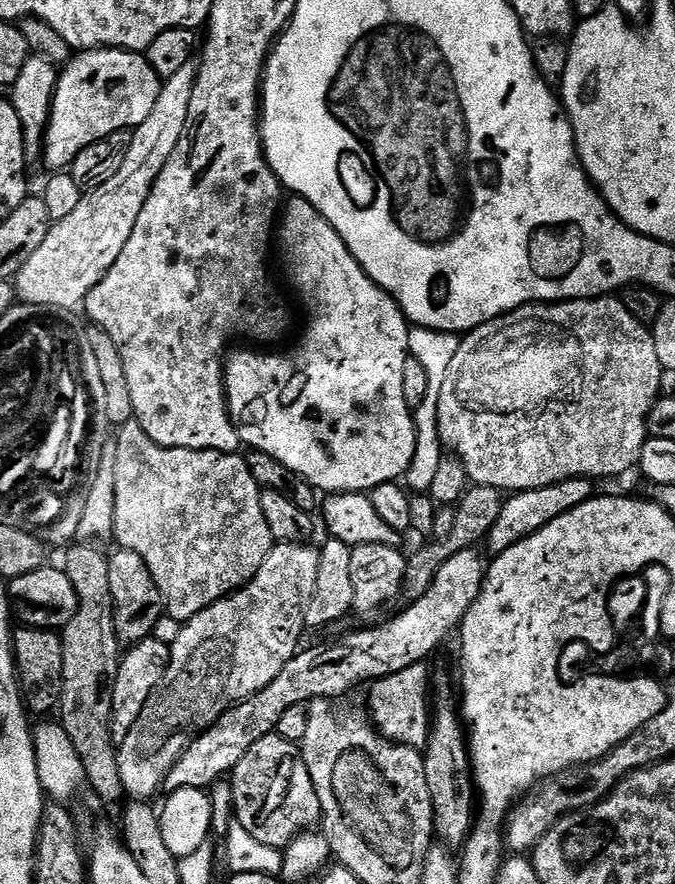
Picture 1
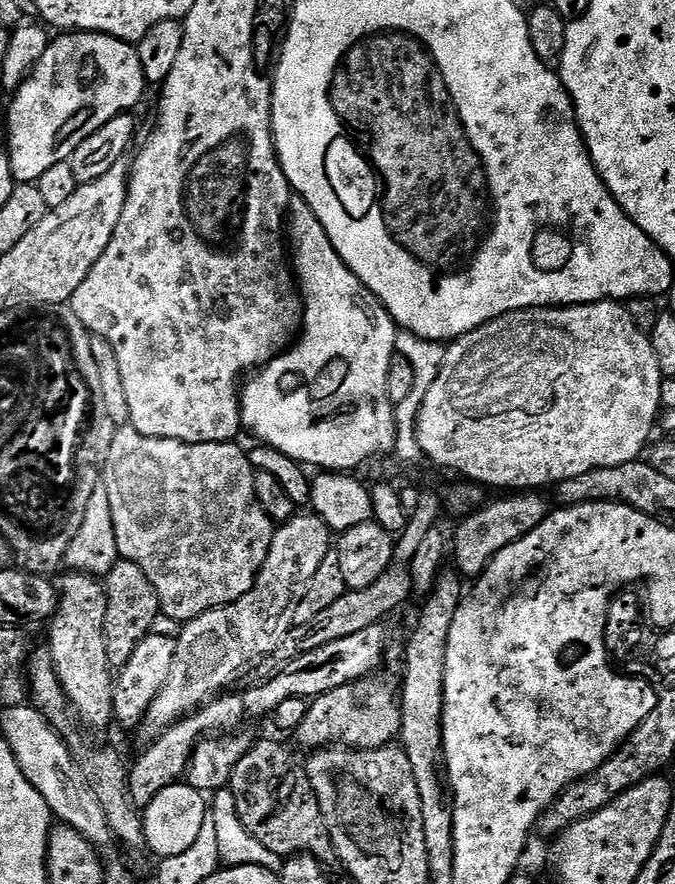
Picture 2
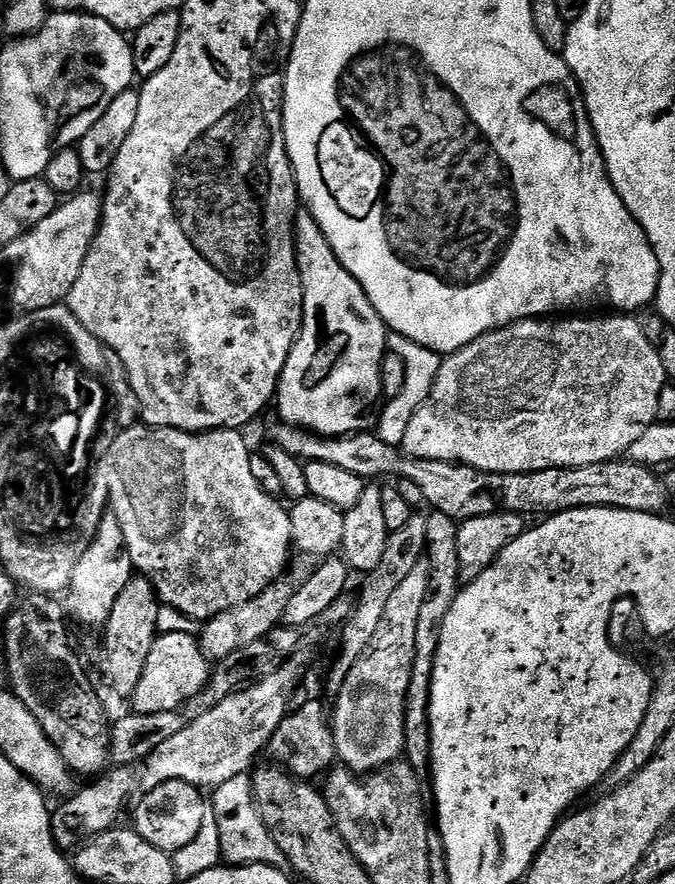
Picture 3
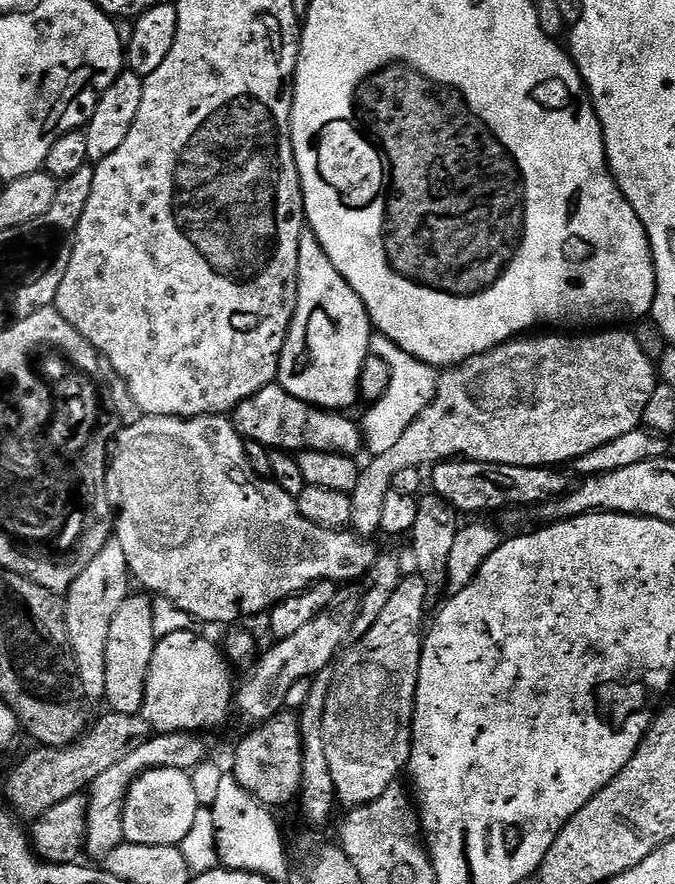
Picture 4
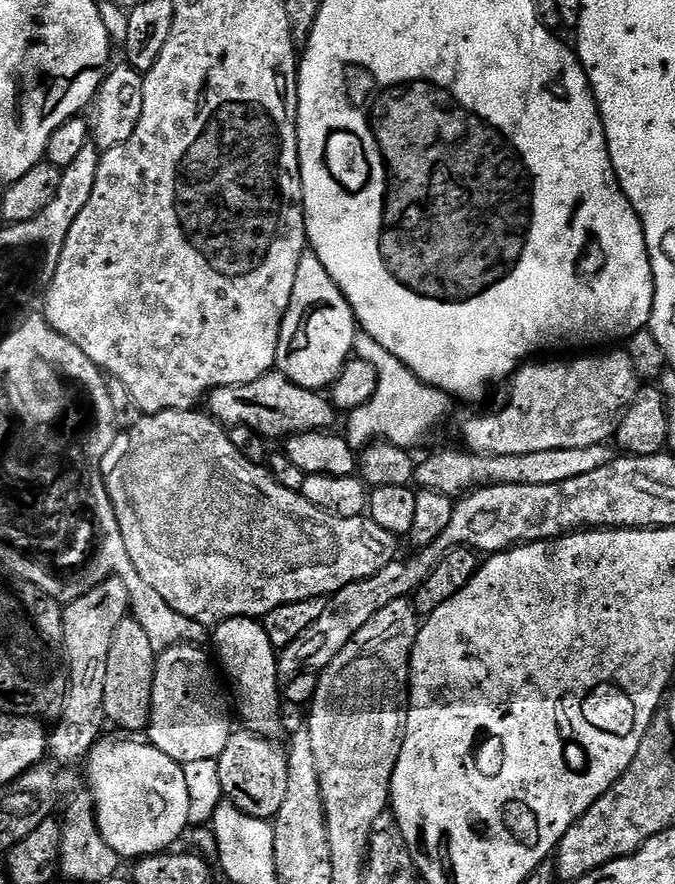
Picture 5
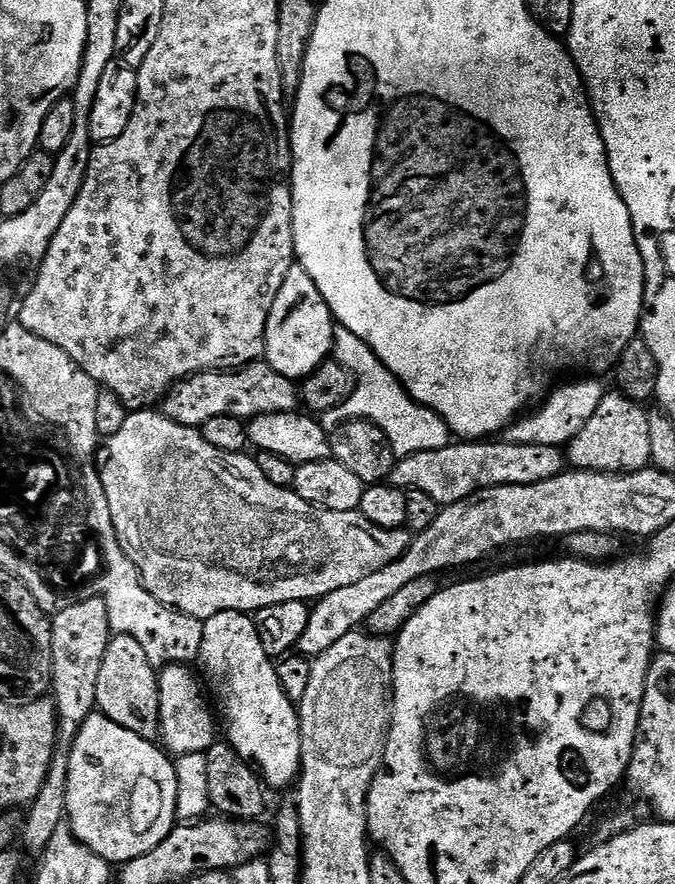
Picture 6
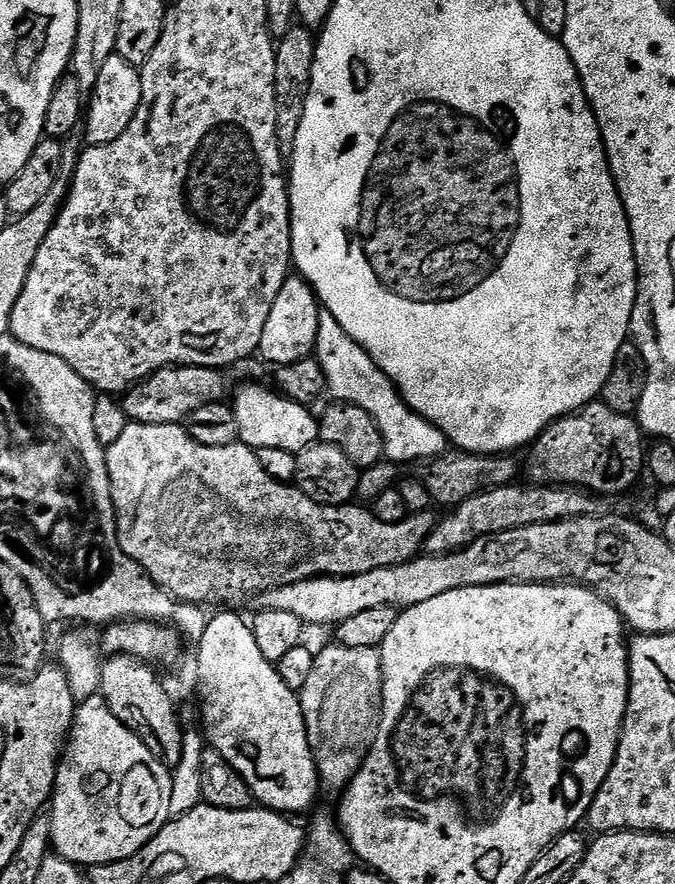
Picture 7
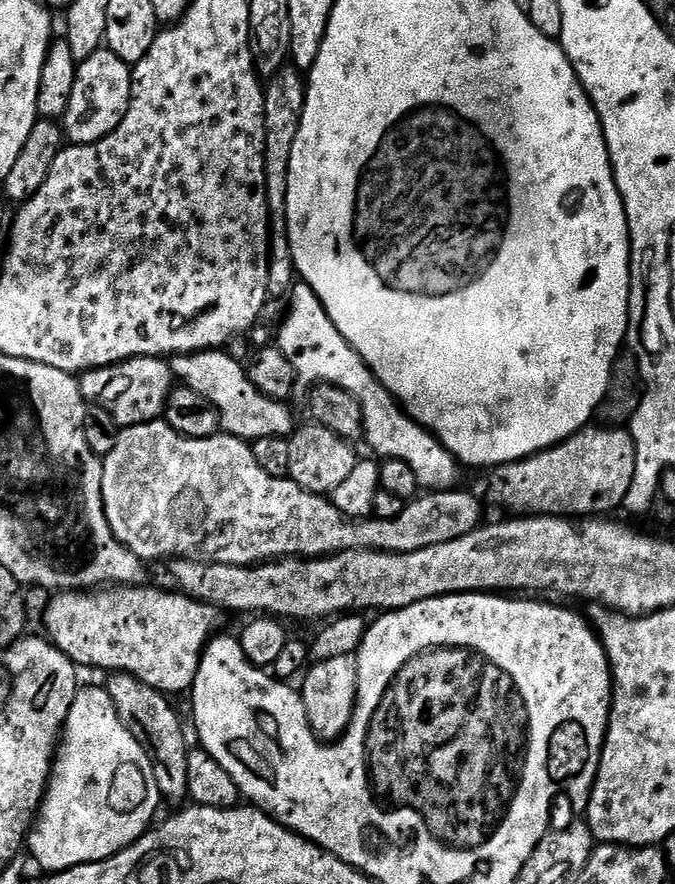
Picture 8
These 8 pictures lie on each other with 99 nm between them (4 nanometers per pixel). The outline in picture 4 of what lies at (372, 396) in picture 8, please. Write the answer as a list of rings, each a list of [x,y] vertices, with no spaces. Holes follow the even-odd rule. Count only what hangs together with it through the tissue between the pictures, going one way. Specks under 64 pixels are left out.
[[[409,359],[408,364],[401,368],[393,367],[391,369],[392,377],[389,380],[389,386],[386,394],[377,404],[371,405],[367,409],[364,420],[362,419],[362,444],[369,457],[378,454],[386,454],[386,450],[391,450],[397,444],[398,438],[406,434],[408,427],[415,422],[430,406],[430,402],[436,397],[436,386],[438,383],[437,369],[421,364],[420,361]]]

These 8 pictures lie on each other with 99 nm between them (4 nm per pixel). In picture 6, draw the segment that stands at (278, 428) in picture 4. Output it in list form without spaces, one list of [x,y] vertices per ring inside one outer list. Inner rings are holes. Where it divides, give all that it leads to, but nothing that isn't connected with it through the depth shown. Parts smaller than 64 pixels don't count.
[[[253,362],[244,367],[222,372],[195,372],[181,380],[162,401],[165,416],[187,428],[199,430],[210,418],[236,416],[245,422],[254,416],[275,412],[295,412],[301,403],[297,385],[287,380],[267,362]]]

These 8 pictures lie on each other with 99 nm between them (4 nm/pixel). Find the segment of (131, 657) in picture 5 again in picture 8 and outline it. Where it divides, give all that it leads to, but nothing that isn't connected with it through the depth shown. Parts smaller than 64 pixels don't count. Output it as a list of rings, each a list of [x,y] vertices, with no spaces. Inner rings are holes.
[[[114,672],[107,677],[106,687],[116,707],[116,713],[122,723],[152,758],[152,778],[156,781],[161,797],[165,801],[184,800],[188,794],[186,782],[186,762],[190,743],[184,737],[184,728],[180,725],[180,716],[172,709],[167,695],[156,688],[146,686],[129,672]]]

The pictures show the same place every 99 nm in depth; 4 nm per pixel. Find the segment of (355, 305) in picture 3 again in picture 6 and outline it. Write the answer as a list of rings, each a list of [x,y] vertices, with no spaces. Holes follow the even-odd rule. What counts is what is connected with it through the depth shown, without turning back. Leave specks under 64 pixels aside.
[[[294,262],[290,266],[290,274],[286,274],[286,282],[282,282],[282,290],[278,290],[278,298],[274,298],[274,306],[266,322],[263,359],[287,380],[303,381],[332,356],[337,327],[330,306],[314,284],[314,278],[306,274],[300,263]]]

